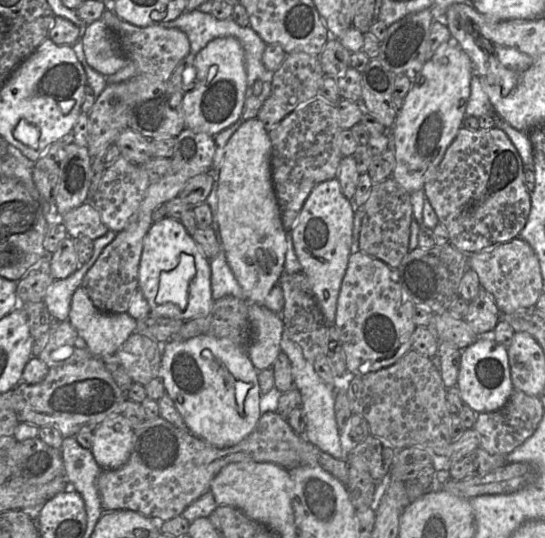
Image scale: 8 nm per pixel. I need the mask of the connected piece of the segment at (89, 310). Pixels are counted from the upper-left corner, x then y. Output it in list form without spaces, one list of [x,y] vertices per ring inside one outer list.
[[[81,286],[73,294],[68,321],[96,355],[117,353],[137,325],[127,312],[107,313],[97,309]]]

